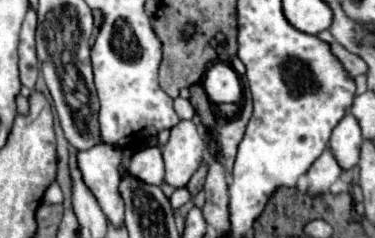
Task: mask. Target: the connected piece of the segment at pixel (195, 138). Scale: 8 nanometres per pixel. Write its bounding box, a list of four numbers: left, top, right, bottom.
[162,120,209,188]

